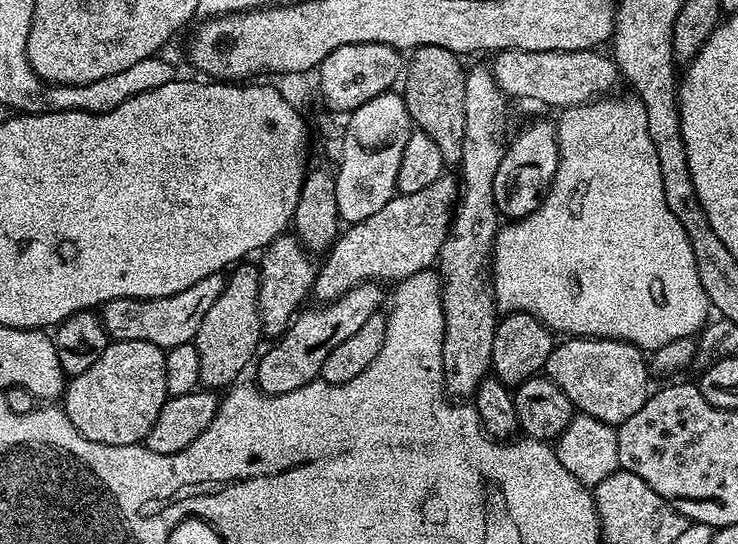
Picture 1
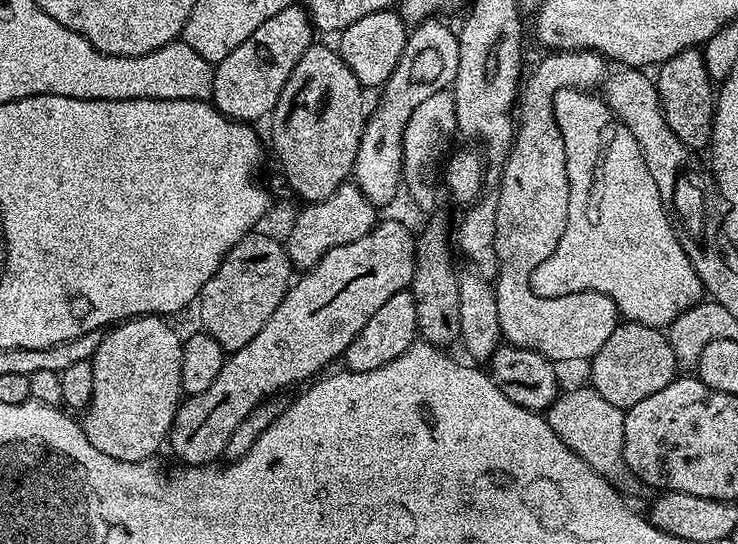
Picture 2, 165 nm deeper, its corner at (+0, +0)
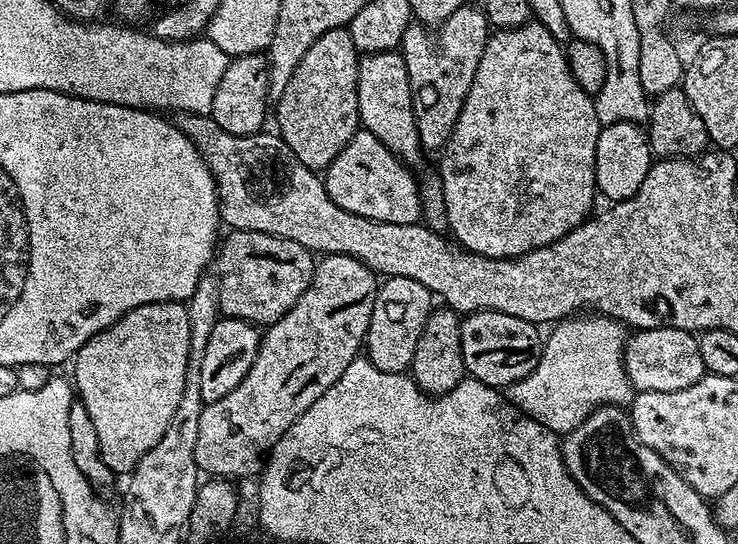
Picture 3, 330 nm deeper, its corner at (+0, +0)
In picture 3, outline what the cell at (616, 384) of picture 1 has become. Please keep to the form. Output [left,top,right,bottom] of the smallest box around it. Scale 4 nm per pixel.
[624,328,706,392]

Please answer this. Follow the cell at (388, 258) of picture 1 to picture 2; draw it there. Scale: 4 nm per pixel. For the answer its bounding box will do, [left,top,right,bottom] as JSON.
[167,219,415,466]

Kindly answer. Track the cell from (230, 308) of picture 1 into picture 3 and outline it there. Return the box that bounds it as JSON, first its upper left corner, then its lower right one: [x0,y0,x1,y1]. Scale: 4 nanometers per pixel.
[217,230,316,326]

